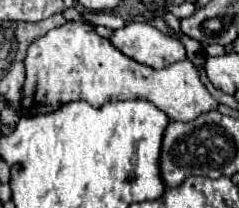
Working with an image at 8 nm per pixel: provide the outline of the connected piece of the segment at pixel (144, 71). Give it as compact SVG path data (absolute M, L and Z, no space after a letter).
M67 21L65 25L55 27L45 37L37 39L27 51L25 71L27 71L27 79L25 79L25 85L23 85L23 99L21 99L23 115L51 113L51 111L55 111L61 105L71 103L71 101L87 101L93 107L101 107L103 103L111 101L111 97L115 97L115 101L145 99L145 101L153 103L157 109L161 109L169 119L193 121L199 115L217 109L217 105L219 105L213 99L213 95L207 91L207 87L201 83L199 71L189 59L173 63L173 65L169 65L165 69L159 69L159 71L151 69L147 65L141 65L141 63L133 61L131 57L123 55L121 51L117 51L109 43L109 39L99 37L89 23L81 23L81 21Z

